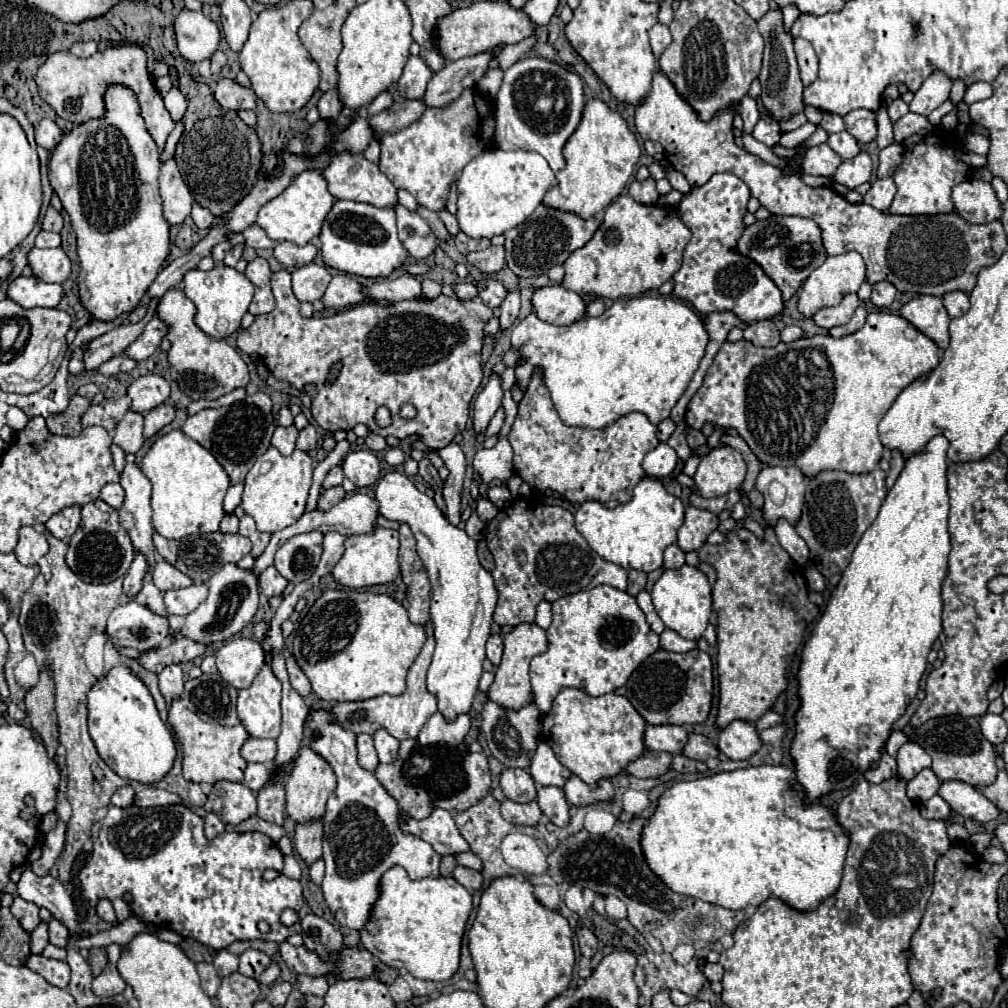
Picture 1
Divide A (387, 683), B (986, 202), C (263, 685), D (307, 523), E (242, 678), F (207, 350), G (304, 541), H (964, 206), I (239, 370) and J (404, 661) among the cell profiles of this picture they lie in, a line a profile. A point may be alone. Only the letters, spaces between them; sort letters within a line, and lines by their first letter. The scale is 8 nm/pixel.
A J
B H
C
D
E
F I
G

